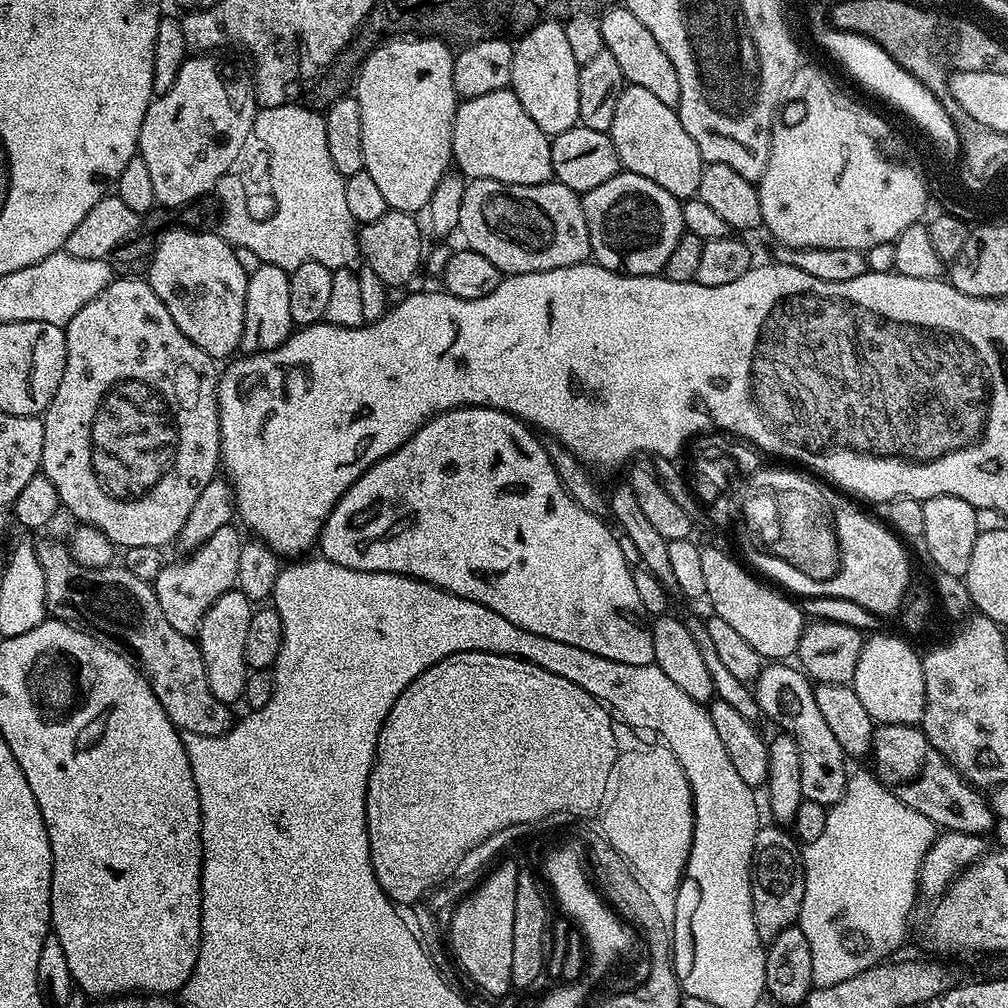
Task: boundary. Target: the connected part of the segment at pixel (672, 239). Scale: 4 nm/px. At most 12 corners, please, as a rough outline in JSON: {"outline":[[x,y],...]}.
{"outline":[[621,170],[583,193],[591,259],[663,273],[681,201]]}

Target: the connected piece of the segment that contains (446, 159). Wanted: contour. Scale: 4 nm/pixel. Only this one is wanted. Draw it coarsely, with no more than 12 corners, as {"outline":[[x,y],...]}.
{"outline":[[389,39],[354,80],[364,171],[427,209],[453,163],[453,49]]}

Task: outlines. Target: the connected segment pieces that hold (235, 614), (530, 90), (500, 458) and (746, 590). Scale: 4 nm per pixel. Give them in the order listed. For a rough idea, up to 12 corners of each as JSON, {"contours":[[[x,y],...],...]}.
{"contours":[[[233,590],[206,610],[198,643],[206,682],[244,699],[253,601]],[[563,23],[529,28],[511,90],[549,138],[580,124],[580,64]],[[451,408],[318,552],[654,661],[633,569],[541,437]],[[720,548],[706,600],[765,661],[795,657],[806,617]]]}

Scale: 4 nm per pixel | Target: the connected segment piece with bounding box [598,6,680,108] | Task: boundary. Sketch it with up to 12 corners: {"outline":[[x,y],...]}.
{"outline":[[623,6],[599,17],[603,51],[625,81],[666,106],[678,74],[654,34]]}

